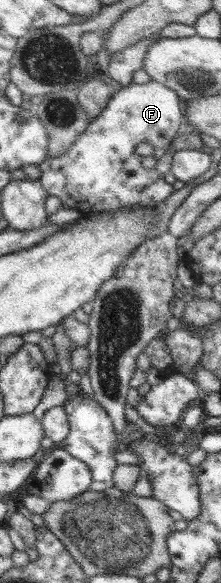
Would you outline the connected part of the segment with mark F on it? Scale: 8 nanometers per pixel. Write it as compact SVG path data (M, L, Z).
M151 80L145 84L131 82L126 87L117 87L105 110L88 124L83 134L77 136L75 144L71 144L71 148L67 148L65 154L47 156L47 160L37 164L41 171L39 182L49 195L61 199L63 208L74 208L82 215L123 210L139 203L141 206L151 207L164 202L175 191L173 186L157 171L144 168L141 164L141 155L135 154L135 148L139 144L149 144L153 148L153 157L163 155L165 148L177 135L182 116L180 96L161 83Z

